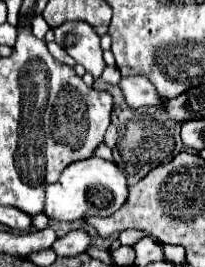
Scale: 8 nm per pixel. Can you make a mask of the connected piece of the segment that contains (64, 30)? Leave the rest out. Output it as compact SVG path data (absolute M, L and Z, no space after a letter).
M63 23L55 31L55 43L59 43L77 63L81 63L95 79L101 77L105 69L103 49L99 45L99 35L91 29L89 23Z

